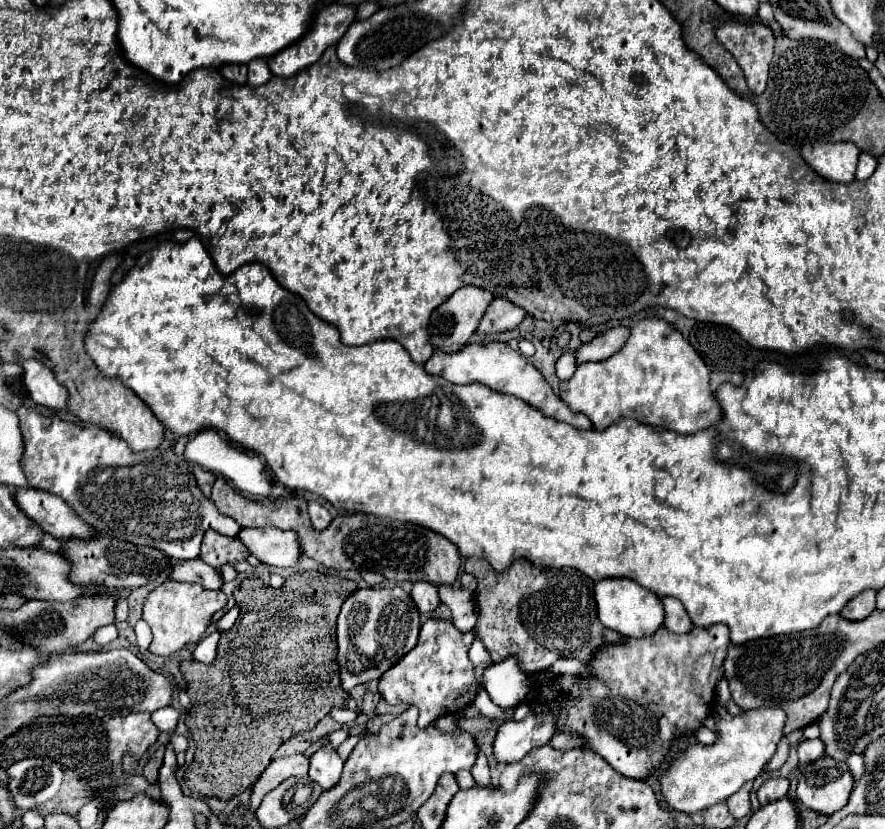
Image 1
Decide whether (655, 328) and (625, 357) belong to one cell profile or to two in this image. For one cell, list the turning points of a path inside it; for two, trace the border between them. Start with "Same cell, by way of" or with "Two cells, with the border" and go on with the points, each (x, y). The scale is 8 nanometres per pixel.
Same cell, by way of (643, 338)

